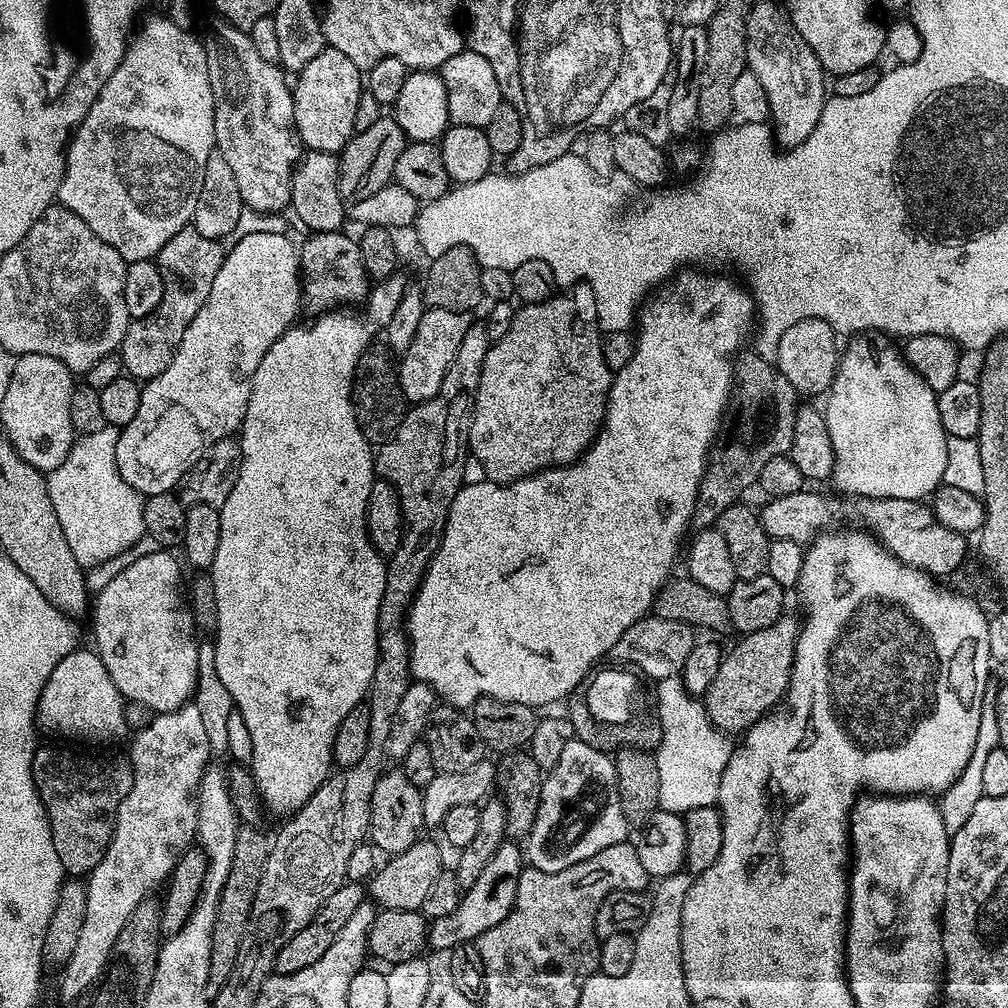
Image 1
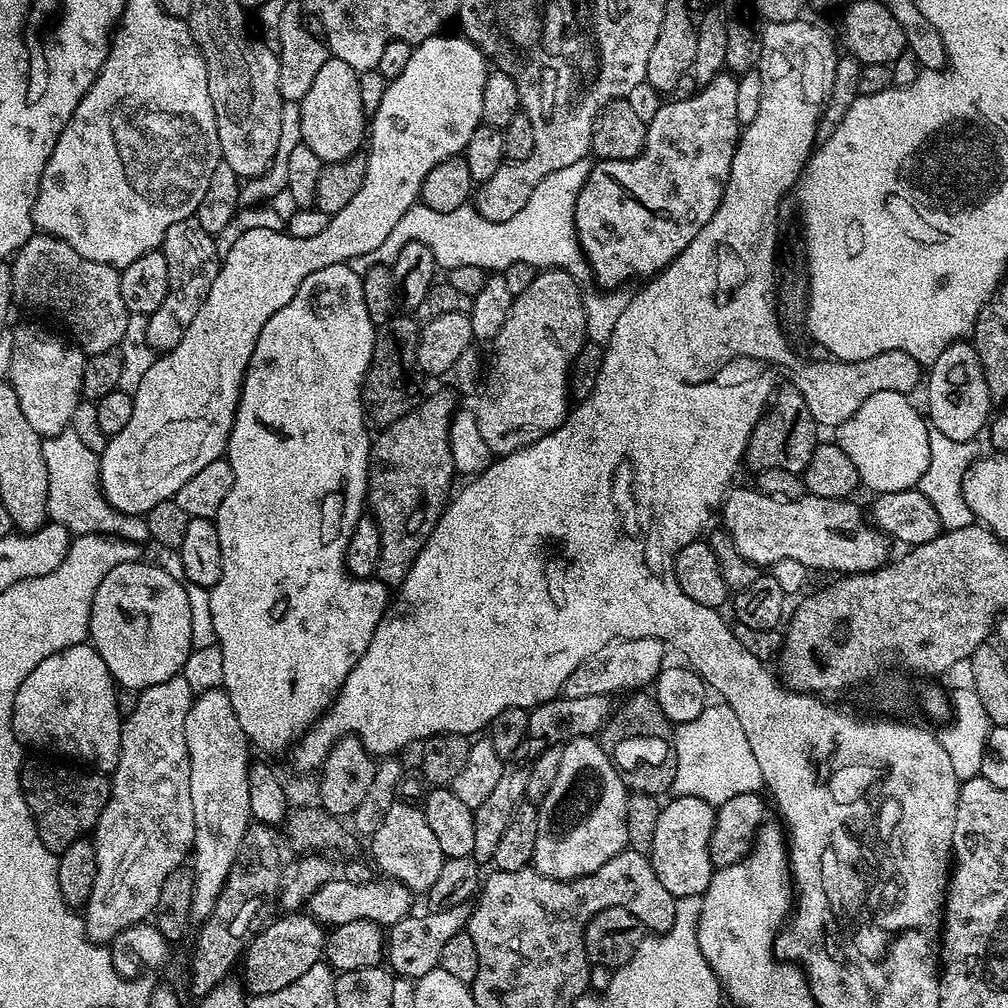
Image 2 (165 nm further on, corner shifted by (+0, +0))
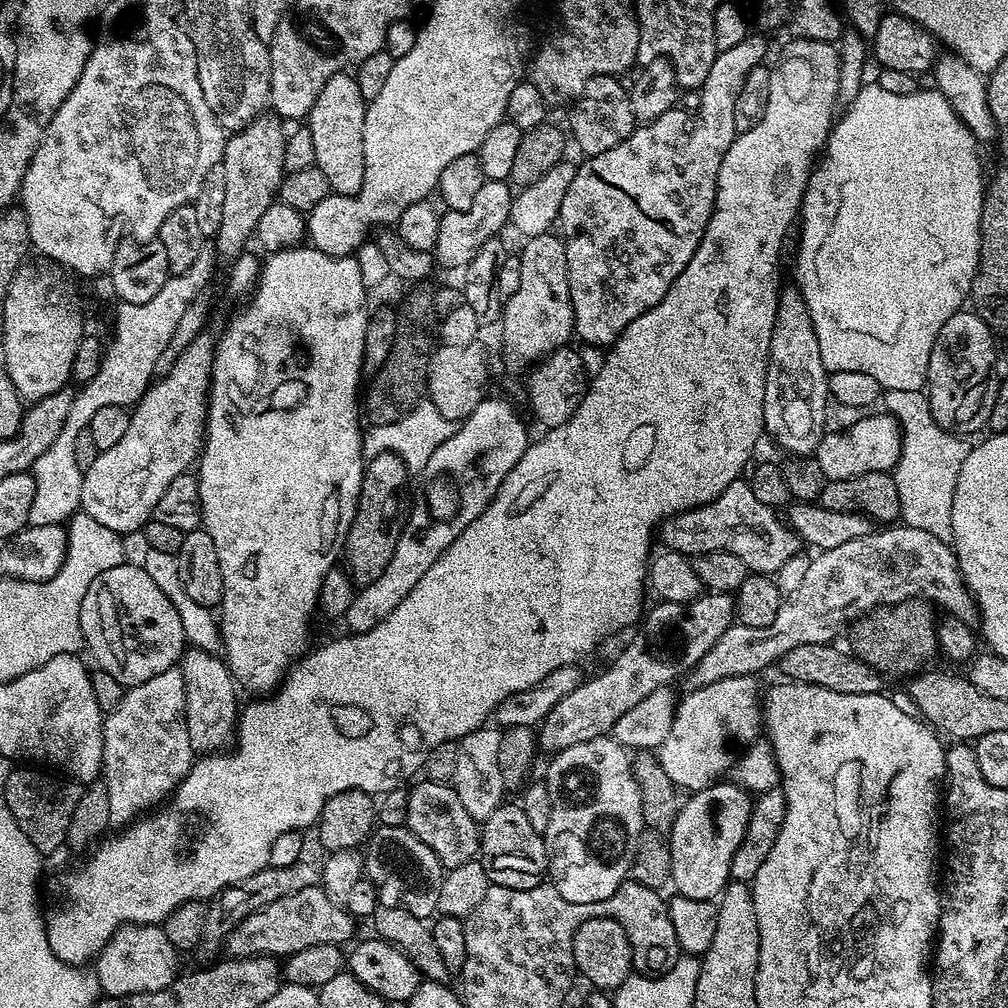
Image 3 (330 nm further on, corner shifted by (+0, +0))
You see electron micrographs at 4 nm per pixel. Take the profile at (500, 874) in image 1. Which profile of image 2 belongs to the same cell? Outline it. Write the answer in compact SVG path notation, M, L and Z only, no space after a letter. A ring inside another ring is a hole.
M459 904L453 908L428 910L425 916L409 914L406 918L402 918L397 924L391 925L386 932L387 967L397 977L413 982L430 974L430 970L439 965L447 940L467 929L471 914L472 909L468 904Z

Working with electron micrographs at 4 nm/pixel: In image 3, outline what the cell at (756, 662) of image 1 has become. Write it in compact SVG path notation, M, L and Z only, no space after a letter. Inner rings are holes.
M923 598L874 609L851 625L851 654L864 660L874 670L888 678L896 675L907 677L909 674L919 673L925 667L923 664L938 652L936 643L938 616L932 611L933 605Z

